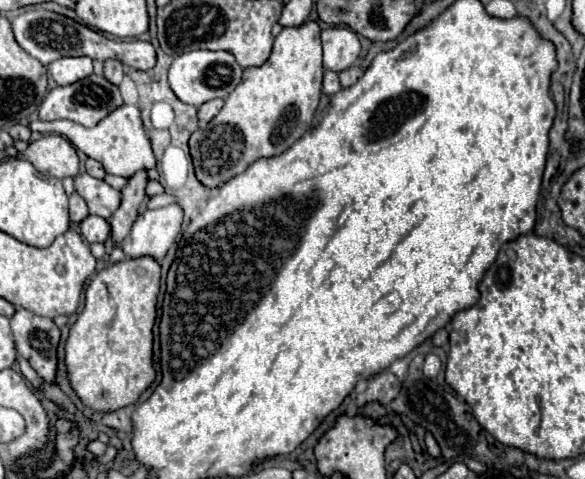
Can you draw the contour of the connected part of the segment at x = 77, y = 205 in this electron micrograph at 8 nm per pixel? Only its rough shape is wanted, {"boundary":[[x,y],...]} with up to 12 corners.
{"boundary":[[70,196],[70,222],[80,224],[88,216],[84,198]]}

